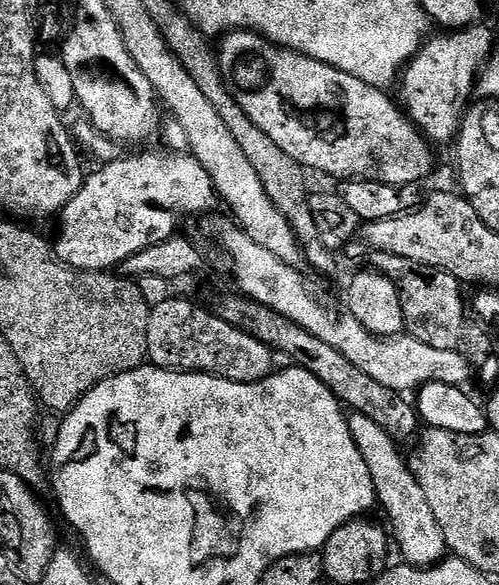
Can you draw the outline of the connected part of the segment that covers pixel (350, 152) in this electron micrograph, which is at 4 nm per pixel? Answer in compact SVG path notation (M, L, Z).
M240 30L232 33L227 40L228 42L223 47L220 45L217 50L219 65L223 67L224 71L229 72L230 85L239 99L241 108L245 108L245 116L249 116L249 120L253 120L253 124L257 124L257 128L261 128L261 132L265 132L287 156L293 156L293 160L297 160L308 171L320 170L323 174L332 174L333 177L339 178L338 180L374 180L398 186L422 183L424 181L422 178L427 178L434 172L436 147L432 145L427 135L407 117L404 107L396 99L395 103L390 98L387 90L379 90L375 86L365 84L365 80L361 80L357 75L333 68L328 62L313 60L309 56L298 54L295 50L270 42L268 38L253 30Z

